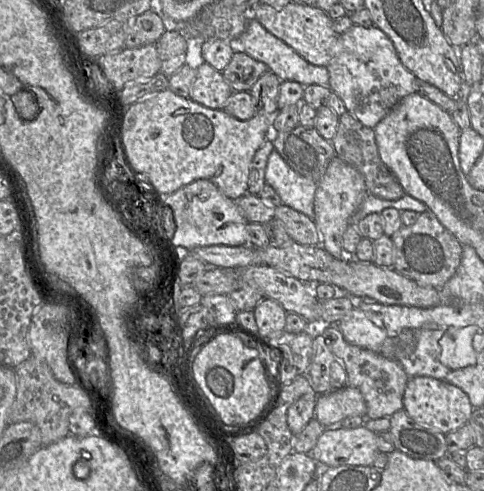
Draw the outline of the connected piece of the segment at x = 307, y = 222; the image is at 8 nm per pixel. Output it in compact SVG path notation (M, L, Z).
M281 204L275 208L279 219L290 238L301 245L320 246L320 233L313 219L291 207Z

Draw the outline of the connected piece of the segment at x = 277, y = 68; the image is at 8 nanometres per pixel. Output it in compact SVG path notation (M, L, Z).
M249 17L244 32L237 40L238 49L243 50L257 61L266 64L281 81L296 81L303 86L317 84L329 87L329 72L325 66L317 66L309 63L301 57L293 48L271 34L262 24Z

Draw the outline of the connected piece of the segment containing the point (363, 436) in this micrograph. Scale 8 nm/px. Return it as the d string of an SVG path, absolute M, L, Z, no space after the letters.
M362 425L354 429L326 427L310 454L321 467L337 467L372 466L378 453L377 433Z

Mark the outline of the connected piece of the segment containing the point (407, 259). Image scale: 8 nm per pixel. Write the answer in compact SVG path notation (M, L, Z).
M430 210L419 214L414 224L403 225L390 237L394 246L392 268L421 286L442 288L460 265L463 245Z

